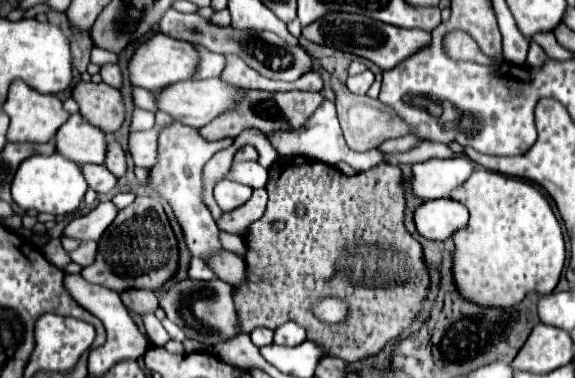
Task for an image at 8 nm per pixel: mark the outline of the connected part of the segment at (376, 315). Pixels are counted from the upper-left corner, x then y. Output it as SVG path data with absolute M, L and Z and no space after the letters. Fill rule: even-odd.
M281 158L267 182L267 192L269 204L263 218L245 232L247 284L233 292L241 332L249 334L257 326L275 330L293 320L307 330L309 340L321 342L347 362L377 356L389 342L399 340L399 334L419 318L429 294L429 270L425 270L421 244L403 226L407 200L399 166L379 164L367 172L345 176L335 166L313 158ZM299 204L305 206L305 216L297 214ZM275 220L285 220L285 228L275 230ZM321 296L345 298L351 304L351 320L333 326L319 322L311 314L311 304Z

